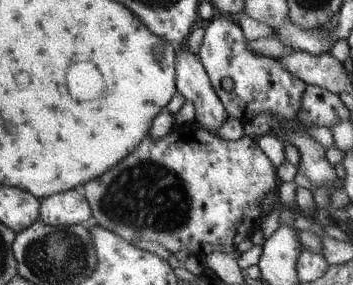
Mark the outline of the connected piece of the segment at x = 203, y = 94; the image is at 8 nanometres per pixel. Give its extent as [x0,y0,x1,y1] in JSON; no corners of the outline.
[175,45,227,131]

